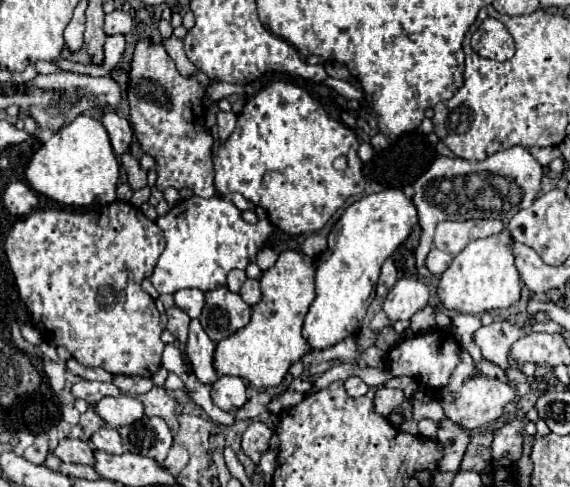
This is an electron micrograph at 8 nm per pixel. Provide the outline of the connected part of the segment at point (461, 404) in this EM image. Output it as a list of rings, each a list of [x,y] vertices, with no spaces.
[[[460,346],[460,364],[454,368],[448,388],[444,388],[444,392],[440,392],[440,396],[436,396],[436,400],[442,404],[444,414],[450,420],[458,422],[464,428],[480,430],[480,428],[488,426],[490,420],[496,420],[498,416],[502,416],[502,406],[514,400],[514,388],[504,380],[492,380],[492,378],[480,376],[476,372],[472,356],[466,352],[466,348]]]

